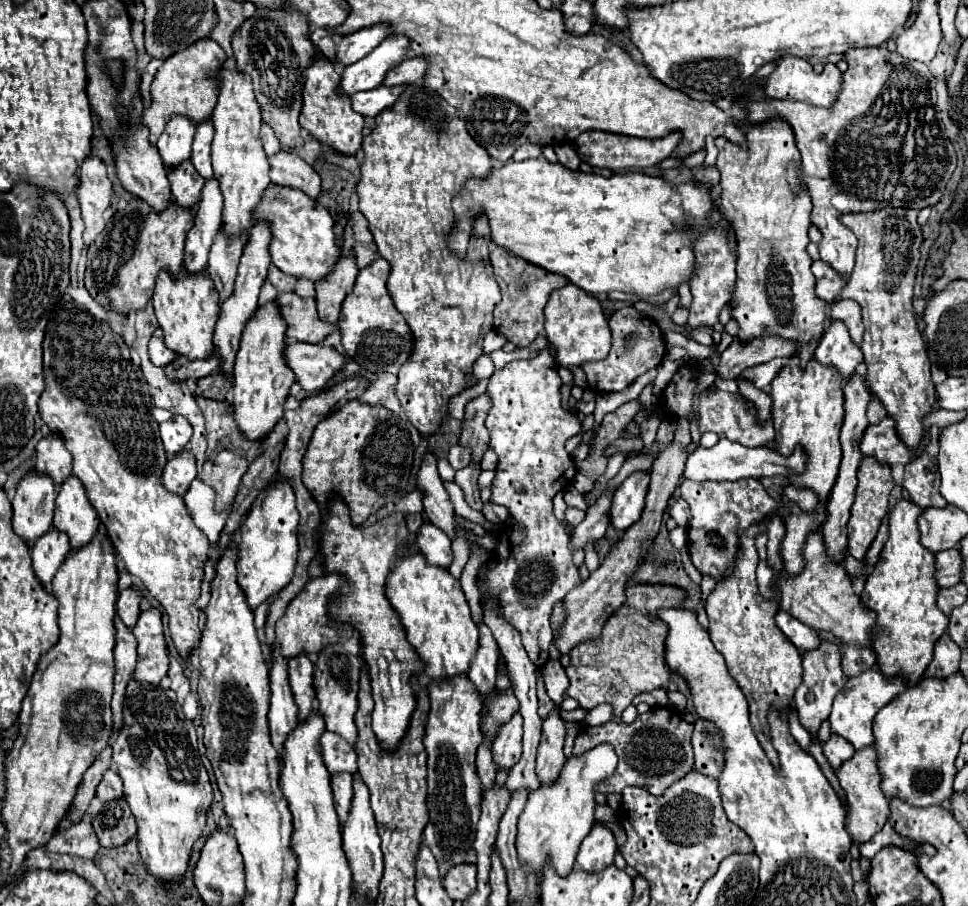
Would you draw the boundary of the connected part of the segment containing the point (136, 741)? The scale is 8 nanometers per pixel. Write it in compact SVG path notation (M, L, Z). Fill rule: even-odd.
M114 618L116 626L116 674L112 696L114 718L114 762L124 782L124 798L138 822L138 850L146 870L162 882L178 882L186 876L194 844L202 838L206 828L206 814L212 804L212 786L208 772L200 760L196 726L190 722L176 694L168 688L152 686L148 682L130 680L136 670L136 640L132 630ZM130 682L130 686L128 686ZM124 710L124 728L122 728Z

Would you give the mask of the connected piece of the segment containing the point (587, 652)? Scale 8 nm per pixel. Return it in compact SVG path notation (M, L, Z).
M638 584L626 588L626 602L606 620L602 634L580 642L570 650L570 666L566 668L570 686L566 694L578 700L580 708L586 710L604 702L612 704L614 716L620 718L640 692L666 688L672 676L664 658L668 626L656 616L656 612L662 608L680 608L686 598L686 590L678 586Z

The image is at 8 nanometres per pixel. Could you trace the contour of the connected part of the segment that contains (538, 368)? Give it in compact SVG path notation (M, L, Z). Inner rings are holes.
M544 348L534 358L512 360L494 372L486 390L492 402L486 428L490 432L490 448L498 454L490 502L506 506L512 518L526 528L526 532L510 528L500 534L486 580L490 592L500 600L506 620L520 630L522 644L536 666L544 666L548 660L548 646L552 642L548 618L554 602L580 584L580 572L568 550L568 532L552 516L552 498L576 474L574 460L564 450L564 444L580 432L578 418L560 406L560 388L558 366L550 350Z

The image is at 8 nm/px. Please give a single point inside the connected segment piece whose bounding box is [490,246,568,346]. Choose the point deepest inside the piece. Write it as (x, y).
(526, 288)

